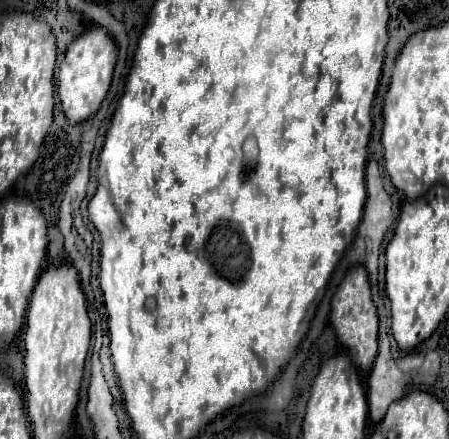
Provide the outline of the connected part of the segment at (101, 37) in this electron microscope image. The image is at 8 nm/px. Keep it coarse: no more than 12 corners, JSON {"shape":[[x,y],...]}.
{"shape":[[99,26],[67,48],[59,68],[71,124],[97,114],[117,46]]}

